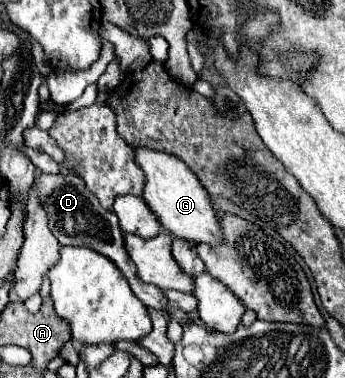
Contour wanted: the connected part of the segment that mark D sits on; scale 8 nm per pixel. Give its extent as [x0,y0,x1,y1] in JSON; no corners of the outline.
[36,173,166,309]

